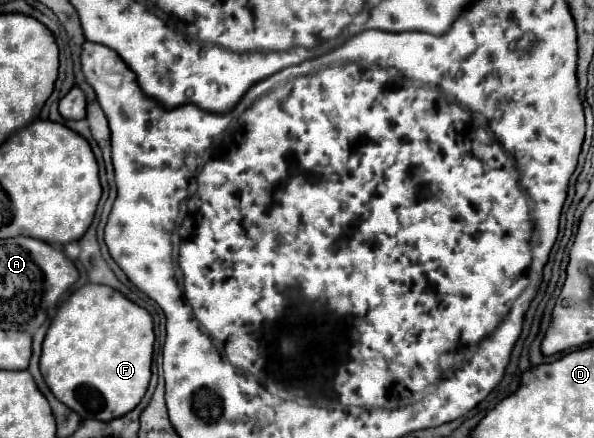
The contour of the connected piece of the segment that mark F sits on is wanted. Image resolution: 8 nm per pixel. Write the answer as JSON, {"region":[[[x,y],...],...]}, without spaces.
{"region":[[[85,283],[83,287],[75,289],[71,297],[59,307],[57,317],[45,333],[41,373],[53,395],[67,407],[75,409],[83,419],[111,421],[129,413],[143,399],[151,377],[153,343],[153,319],[143,307],[131,303],[113,287]]]}

